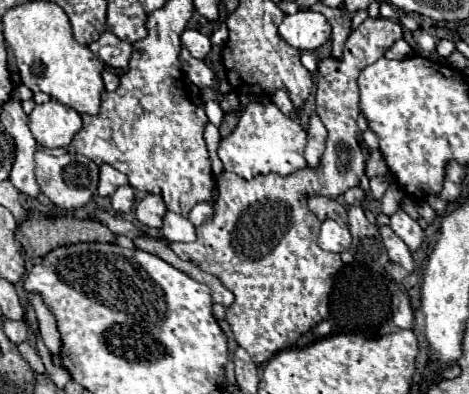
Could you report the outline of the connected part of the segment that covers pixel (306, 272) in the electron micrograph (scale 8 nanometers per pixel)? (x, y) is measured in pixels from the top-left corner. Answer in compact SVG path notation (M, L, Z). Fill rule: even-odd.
M376 17L366 19L358 29L350 33L350 37L344 43L342 59L326 57L318 61L318 79L316 79L316 115L328 129L326 137L326 151L322 155L318 169L302 169L294 177L280 177L276 173L258 175L250 181L244 181L236 173L224 171L218 179L218 201L216 201L216 213L210 221L196 227L198 239L194 243L172 243L172 251L178 257L188 255L192 263L196 263L202 271L214 275L220 279L220 283L234 293L236 301L226 311L226 321L232 327L232 333L236 337L236 343L244 347L252 361L256 365L264 365L270 361L276 353L292 347L302 333L318 325L328 317L328 297L332 289L334 275L342 267L342 259L338 253L330 253L318 247L318 227L320 219L308 209L306 195L318 193L326 197L338 197L346 189L356 187L360 177L364 175L364 155L358 145L358 125L356 119L360 115L358 109L358 73L384 57L384 53L402 37L402 25L392 19Z

